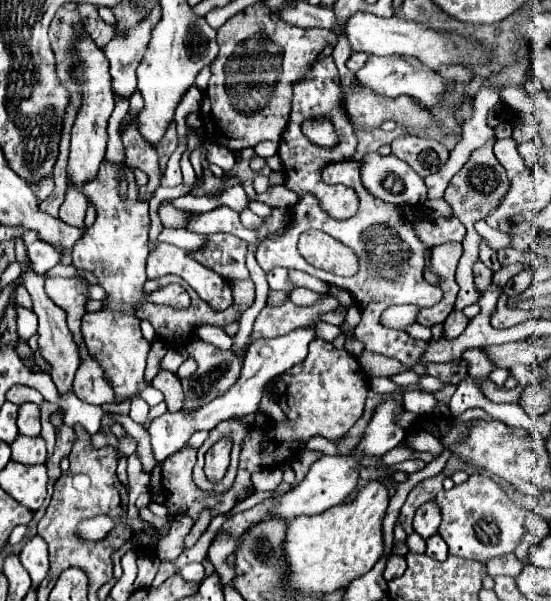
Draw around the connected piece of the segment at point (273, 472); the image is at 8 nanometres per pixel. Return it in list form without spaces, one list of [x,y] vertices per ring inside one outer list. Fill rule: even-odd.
[[[265,469],[261,473],[253,473],[251,475],[251,481],[253,481],[255,489],[273,491],[281,483],[281,469]]]

